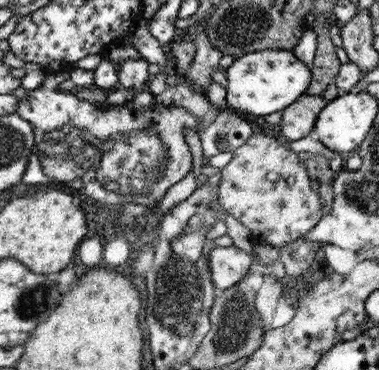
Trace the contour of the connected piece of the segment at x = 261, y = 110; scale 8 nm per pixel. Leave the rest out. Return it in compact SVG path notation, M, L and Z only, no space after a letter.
M279 48L259 50L234 58L226 69L227 108L244 115L259 117L283 111L291 103L306 95L313 74L292 51Z

